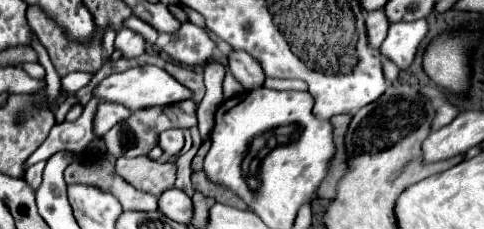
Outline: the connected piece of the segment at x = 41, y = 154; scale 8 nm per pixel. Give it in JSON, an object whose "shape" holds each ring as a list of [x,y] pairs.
{"shape":[[[91,98],[81,114],[79,120],[75,122],[63,122],[63,124],[57,124],[47,140],[27,158],[25,162],[25,170],[31,168],[33,164],[41,162],[41,160],[47,160],[51,154],[59,152],[59,150],[85,150],[87,144],[91,140],[95,140],[95,136],[91,134],[91,122],[93,122],[93,116],[95,116],[95,106],[99,104],[99,100]]]}

